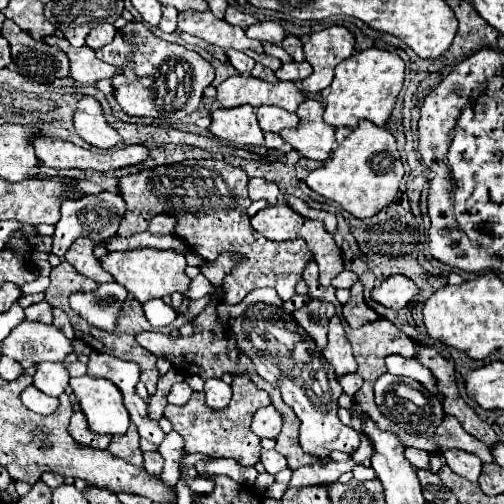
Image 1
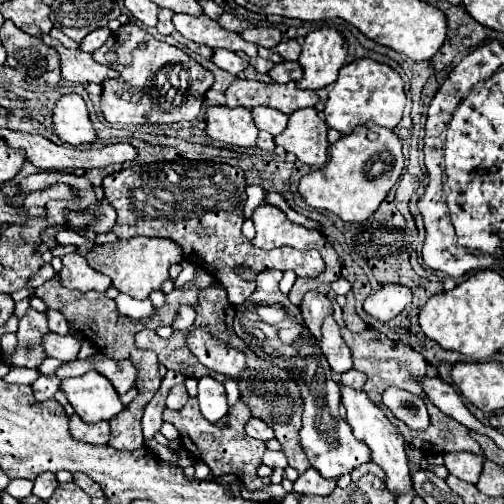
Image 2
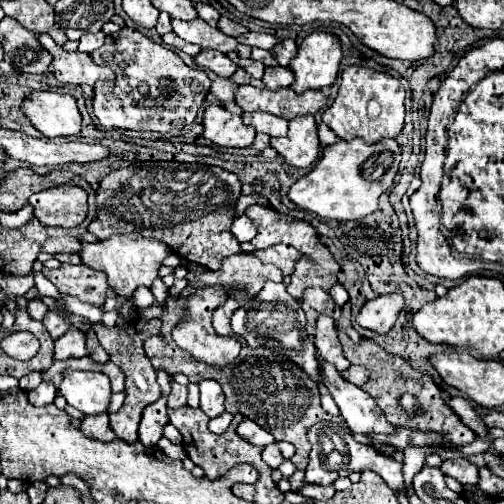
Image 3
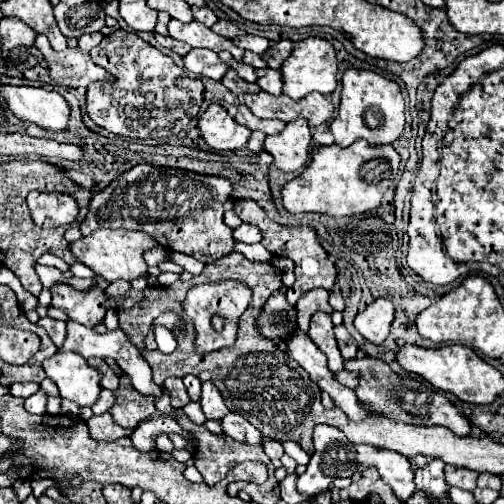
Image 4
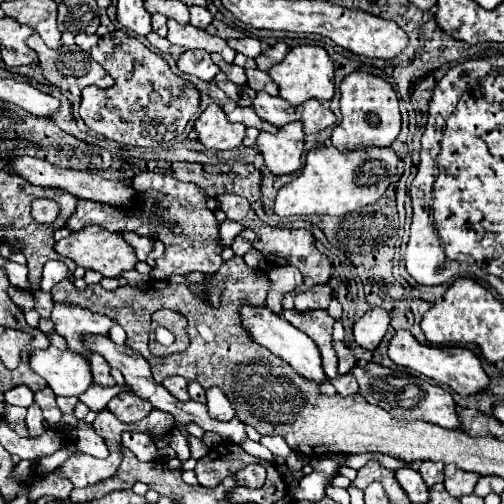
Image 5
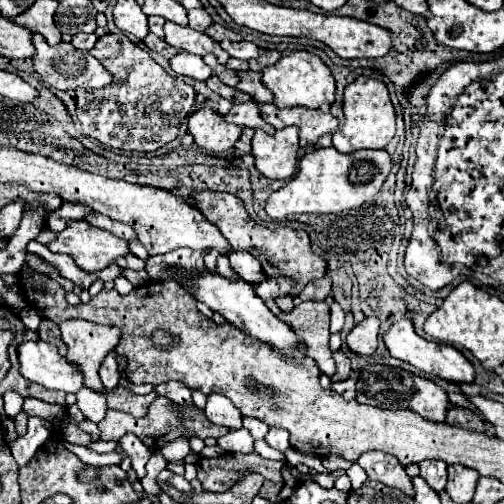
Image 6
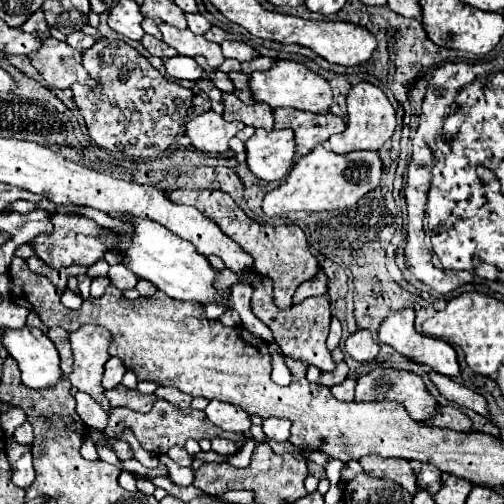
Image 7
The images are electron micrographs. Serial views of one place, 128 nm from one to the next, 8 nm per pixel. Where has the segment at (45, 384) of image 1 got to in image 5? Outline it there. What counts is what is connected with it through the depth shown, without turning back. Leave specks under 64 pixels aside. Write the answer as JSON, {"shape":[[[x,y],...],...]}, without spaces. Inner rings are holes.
{"shape":[[[32,404],[32,406],[28,408],[26,424],[28,424],[32,436],[40,436],[40,434],[46,432],[46,422],[44,422],[44,416],[42,416],[42,410],[38,408],[38,404]]]}

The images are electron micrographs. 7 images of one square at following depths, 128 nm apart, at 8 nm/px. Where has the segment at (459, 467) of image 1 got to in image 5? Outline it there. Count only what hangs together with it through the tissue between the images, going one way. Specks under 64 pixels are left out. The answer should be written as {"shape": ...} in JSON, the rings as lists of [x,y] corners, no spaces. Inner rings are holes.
{"shape":[[[454,464],[444,468],[444,486],[454,498],[460,498],[464,494],[472,494],[478,478],[480,476],[476,476],[476,472],[464,472],[464,470],[456,468]]]}

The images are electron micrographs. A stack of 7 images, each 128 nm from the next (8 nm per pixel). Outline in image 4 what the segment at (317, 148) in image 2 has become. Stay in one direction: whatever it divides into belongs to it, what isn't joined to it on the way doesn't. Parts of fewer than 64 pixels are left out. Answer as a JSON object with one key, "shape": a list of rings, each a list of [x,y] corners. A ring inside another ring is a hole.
{"shape":[[[296,118],[286,124],[282,134],[266,136],[264,150],[274,156],[276,168],[284,172],[298,172],[310,158],[312,132],[304,118]]]}

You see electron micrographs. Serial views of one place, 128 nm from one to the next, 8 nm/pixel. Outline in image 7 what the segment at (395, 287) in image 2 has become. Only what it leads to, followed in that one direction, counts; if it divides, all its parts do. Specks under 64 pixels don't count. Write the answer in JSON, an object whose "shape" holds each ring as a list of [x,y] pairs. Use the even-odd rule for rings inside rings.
{"shape":[[[356,330],[346,340],[346,352],[358,362],[368,362],[368,360],[376,358],[378,344],[372,340],[372,332],[370,330]]]}

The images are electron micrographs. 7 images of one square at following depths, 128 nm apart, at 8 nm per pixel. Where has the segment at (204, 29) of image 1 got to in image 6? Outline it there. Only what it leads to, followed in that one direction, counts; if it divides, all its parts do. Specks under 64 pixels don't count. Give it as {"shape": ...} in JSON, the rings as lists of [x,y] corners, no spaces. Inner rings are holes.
{"shape":[[[166,22],[164,24],[164,32],[166,32],[166,42],[170,46],[176,46],[176,48],[182,48],[186,52],[192,52],[192,54],[198,54],[198,56],[204,56],[208,52],[216,54],[218,56],[218,62],[220,64],[226,64],[228,62],[228,52],[224,52],[220,48],[220,44],[216,40],[212,40],[210,36],[206,36],[204,32],[198,32],[198,30],[192,30],[192,28],[182,28],[178,24],[172,24],[172,22]]]}

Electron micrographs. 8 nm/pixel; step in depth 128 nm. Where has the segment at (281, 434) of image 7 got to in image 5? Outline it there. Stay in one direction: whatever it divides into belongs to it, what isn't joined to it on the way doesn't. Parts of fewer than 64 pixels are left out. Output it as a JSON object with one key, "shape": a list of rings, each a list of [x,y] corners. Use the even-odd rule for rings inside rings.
{"shape":[[[264,436],[260,440],[260,444],[264,444],[274,456],[282,456],[282,458],[288,458],[290,456],[290,446],[286,444],[286,440],[282,436]]]}

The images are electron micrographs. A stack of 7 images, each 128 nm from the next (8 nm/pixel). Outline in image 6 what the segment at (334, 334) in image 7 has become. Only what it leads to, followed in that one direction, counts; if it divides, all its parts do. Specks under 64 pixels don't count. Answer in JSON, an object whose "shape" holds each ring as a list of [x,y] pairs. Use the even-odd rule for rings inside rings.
{"shape":[[[338,302],[330,304],[330,314],[332,314],[332,322],[330,322],[330,330],[332,332],[340,332],[344,326],[344,310],[340,308]]]}

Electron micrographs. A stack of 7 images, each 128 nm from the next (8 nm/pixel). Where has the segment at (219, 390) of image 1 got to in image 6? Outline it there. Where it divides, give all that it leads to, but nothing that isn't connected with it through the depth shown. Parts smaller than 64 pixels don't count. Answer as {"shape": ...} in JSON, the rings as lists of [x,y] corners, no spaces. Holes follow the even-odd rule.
{"shape":[[[222,394],[208,396],[208,404],[204,408],[204,414],[212,424],[220,424],[230,430],[242,428],[242,416],[240,416],[238,408]]]}

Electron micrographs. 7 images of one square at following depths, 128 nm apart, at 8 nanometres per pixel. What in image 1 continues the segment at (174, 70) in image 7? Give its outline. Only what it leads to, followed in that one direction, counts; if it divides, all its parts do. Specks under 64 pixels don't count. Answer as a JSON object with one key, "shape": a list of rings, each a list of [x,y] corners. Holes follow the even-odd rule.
{"shape":[[[228,50],[226,52],[228,54],[228,60],[230,60],[230,64],[240,72],[240,74],[250,74],[252,72],[252,68],[254,68],[254,58],[250,58],[250,56],[246,56],[244,52],[238,52],[238,50]]]}

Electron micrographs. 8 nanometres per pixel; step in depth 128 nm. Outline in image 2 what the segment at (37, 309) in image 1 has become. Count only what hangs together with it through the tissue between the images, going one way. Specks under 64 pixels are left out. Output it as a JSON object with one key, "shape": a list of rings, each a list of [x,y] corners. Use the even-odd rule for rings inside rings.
{"shape":[[[28,308],[18,326],[18,346],[12,360],[4,360],[10,366],[38,368],[44,362],[44,350],[40,350],[40,336],[48,332],[48,318],[44,312]]]}

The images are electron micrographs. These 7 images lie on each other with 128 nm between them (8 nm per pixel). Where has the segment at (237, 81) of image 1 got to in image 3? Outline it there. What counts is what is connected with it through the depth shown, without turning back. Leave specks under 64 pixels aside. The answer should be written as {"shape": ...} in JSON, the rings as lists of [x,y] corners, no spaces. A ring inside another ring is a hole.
{"shape":[[[238,86],[236,104],[242,112],[264,110],[274,116],[292,120],[298,114],[316,114],[320,108],[326,108],[326,96],[320,90],[308,90],[304,94],[296,94],[292,88],[254,88],[254,86]]]}

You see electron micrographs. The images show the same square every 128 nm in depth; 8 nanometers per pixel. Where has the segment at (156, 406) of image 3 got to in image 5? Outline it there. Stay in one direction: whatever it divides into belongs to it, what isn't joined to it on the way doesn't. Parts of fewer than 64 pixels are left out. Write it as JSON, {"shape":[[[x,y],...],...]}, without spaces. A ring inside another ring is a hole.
{"shape":[[[124,432],[122,434],[122,444],[136,454],[138,460],[154,460],[158,458],[158,448],[152,442],[152,436],[146,432]],[[189,435],[188,438],[191,458],[198,460],[208,454],[210,448],[208,448],[201,440]]]}

